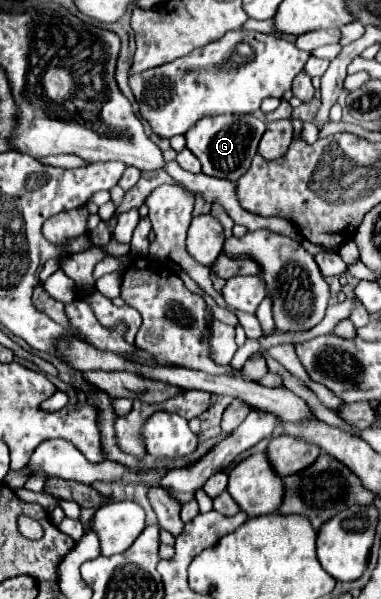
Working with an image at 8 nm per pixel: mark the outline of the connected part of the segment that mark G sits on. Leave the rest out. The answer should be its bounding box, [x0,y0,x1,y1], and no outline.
[184,114,266,182]

